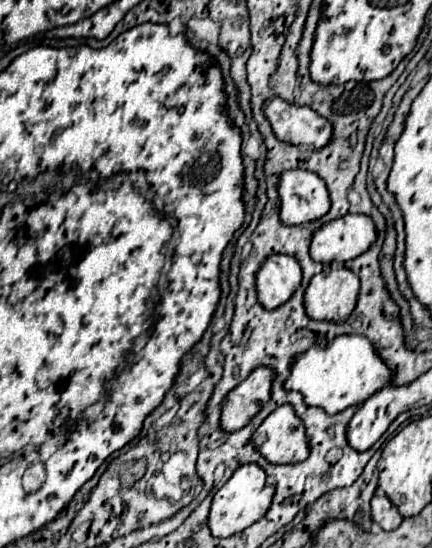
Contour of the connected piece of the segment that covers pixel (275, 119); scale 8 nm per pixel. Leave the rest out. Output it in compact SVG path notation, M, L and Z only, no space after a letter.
M275 96L263 104L263 114L283 142L323 148L331 140L331 124L309 106L295 106Z

